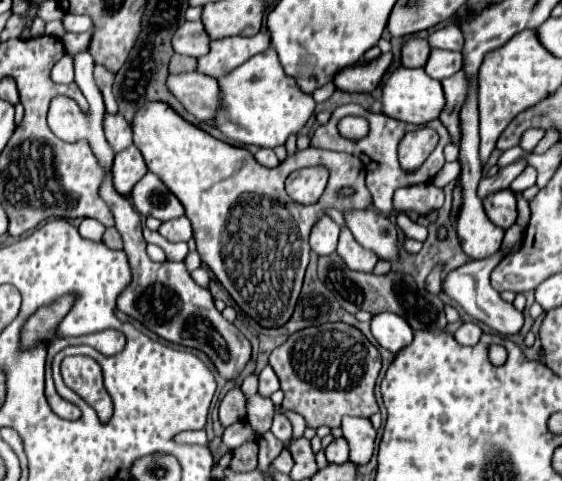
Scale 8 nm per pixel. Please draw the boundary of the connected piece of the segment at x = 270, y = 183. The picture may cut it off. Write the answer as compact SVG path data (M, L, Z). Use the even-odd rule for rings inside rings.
M144 103L144 107L136 111L130 125L134 131L134 145L140 149L148 169L156 173L184 205L186 217L192 223L194 239L202 261L212 269L216 279L232 295L238 307L244 313L248 313L252 319L256 319L262 327L280 327L290 319L296 299L300 295L304 271L308 265L308 235L312 227L318 223L318 219L326 215L326 209L332 207L344 213L352 209L372 207L372 195L368 195L368 189L364 185L362 161L354 155L308 147L304 151L296 151L296 155L292 157L286 157L278 167L268 169L268 167L262 167L248 149L228 145L208 135L200 127L180 117L172 107L168 107L168 103ZM316 165L324 165L330 171L330 179L324 195L314 205L300 205L292 201L284 189L286 177L296 169L316 167ZM340 187L354 187L356 195L336 197L336 191Z

